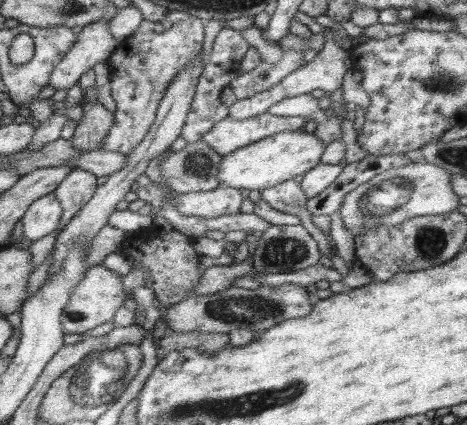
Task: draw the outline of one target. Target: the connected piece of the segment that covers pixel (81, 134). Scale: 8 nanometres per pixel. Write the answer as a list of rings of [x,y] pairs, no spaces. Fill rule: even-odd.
[[[86,101],[81,106],[83,117],[71,138],[73,148],[83,151],[101,148],[109,128],[113,125],[114,113],[107,110],[99,101]]]

